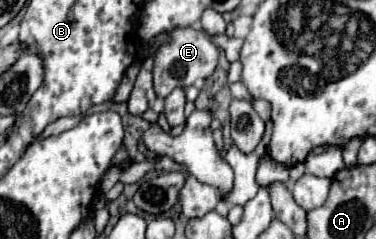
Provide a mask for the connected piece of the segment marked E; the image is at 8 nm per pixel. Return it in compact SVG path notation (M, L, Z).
M192 27L172 29L168 37L170 41L162 43L154 53L152 75L154 75L154 91L158 97L166 97L174 87L188 87L196 79L210 77L218 65L218 49L204 31Z

